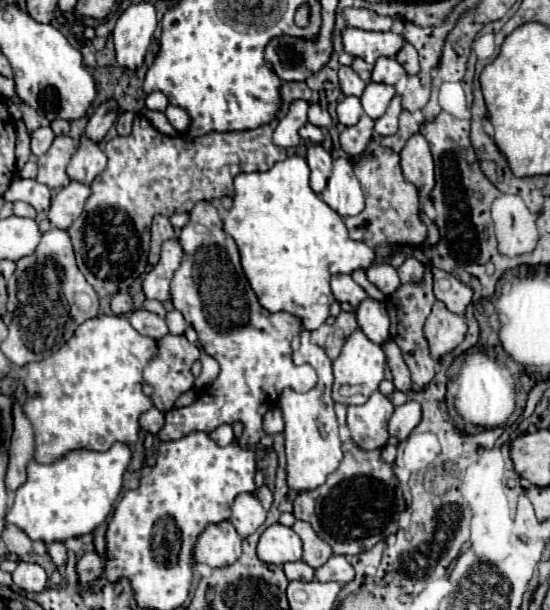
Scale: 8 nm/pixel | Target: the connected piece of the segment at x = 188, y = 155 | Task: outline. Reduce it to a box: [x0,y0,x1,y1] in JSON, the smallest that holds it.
[68,116,286,298]

